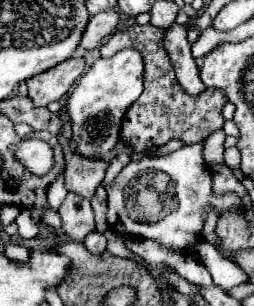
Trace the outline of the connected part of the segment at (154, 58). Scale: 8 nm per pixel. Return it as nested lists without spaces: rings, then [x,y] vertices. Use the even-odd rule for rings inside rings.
[[[152,24],[118,30],[114,36],[108,38],[100,52],[114,54],[120,48],[134,48],[144,58],[144,92],[126,112],[122,124],[122,142],[128,142],[134,152],[148,152],[152,146],[164,146],[172,138],[182,140],[184,144],[196,144],[224,126],[220,110],[226,100],[220,90],[208,88],[204,94],[200,94],[200,98],[192,98],[180,88],[174,76],[174,66],[164,48],[164,30],[154,28]]]

